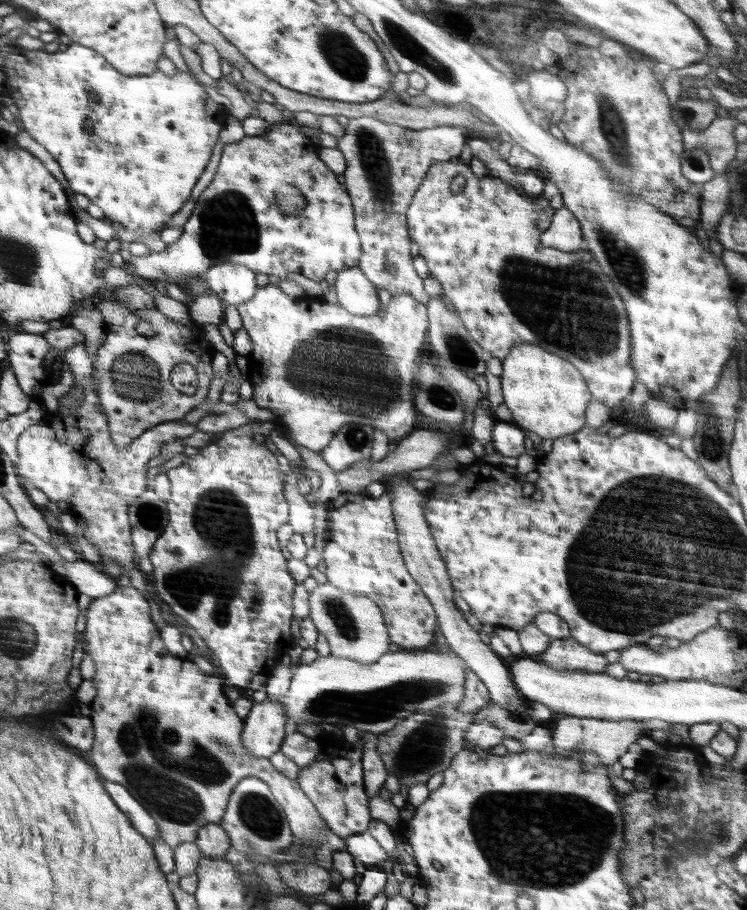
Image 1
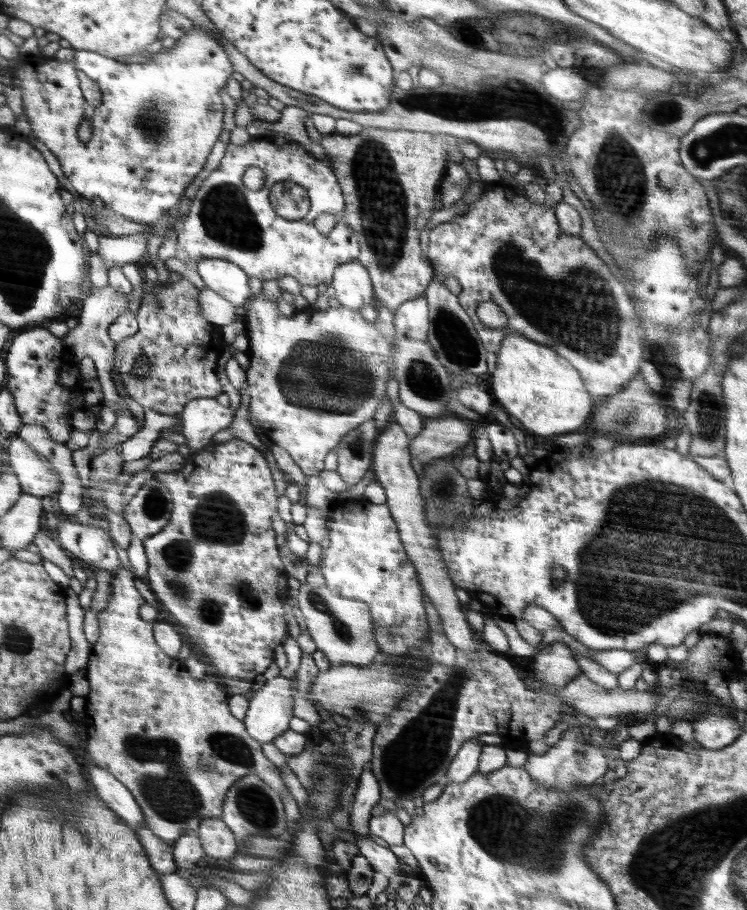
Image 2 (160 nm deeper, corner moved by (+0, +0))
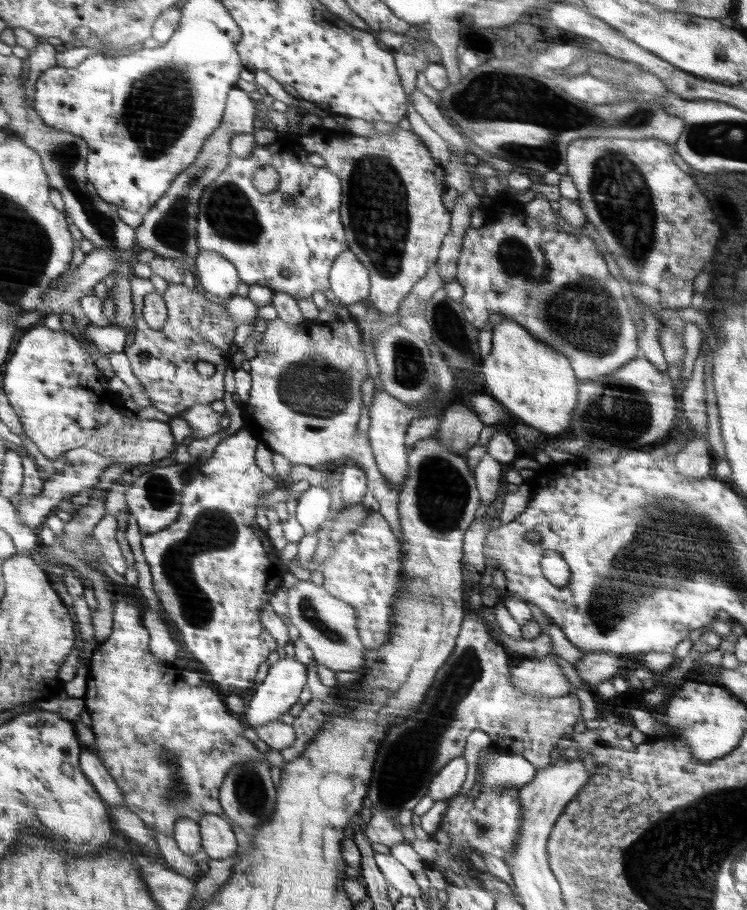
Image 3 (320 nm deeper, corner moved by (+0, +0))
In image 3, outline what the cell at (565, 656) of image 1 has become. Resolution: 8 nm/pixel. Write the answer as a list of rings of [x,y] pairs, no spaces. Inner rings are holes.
[[[553,653],[540,659],[527,658],[513,666],[511,683],[524,694],[559,697],[570,693],[571,683]]]

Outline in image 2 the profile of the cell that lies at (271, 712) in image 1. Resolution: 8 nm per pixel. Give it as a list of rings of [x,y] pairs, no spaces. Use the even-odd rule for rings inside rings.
[[[278,675],[254,692],[245,717],[246,728],[261,745],[272,743],[288,729],[293,717],[292,689],[289,678]]]

